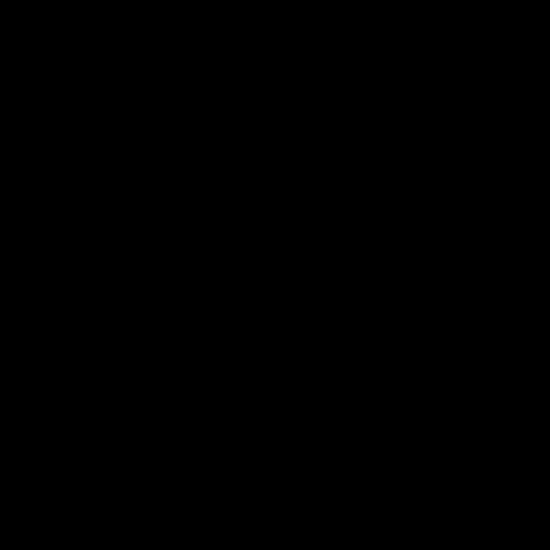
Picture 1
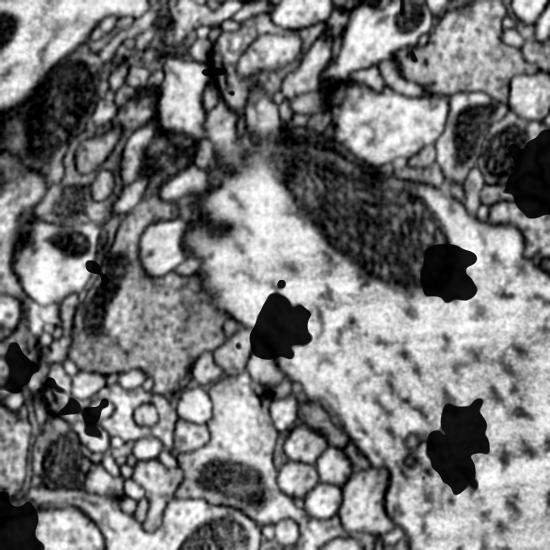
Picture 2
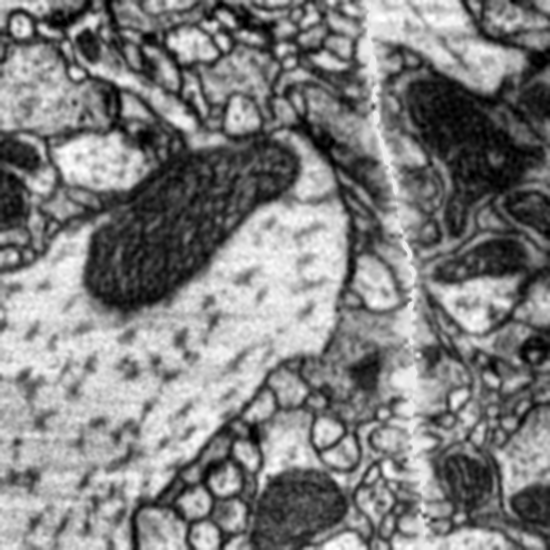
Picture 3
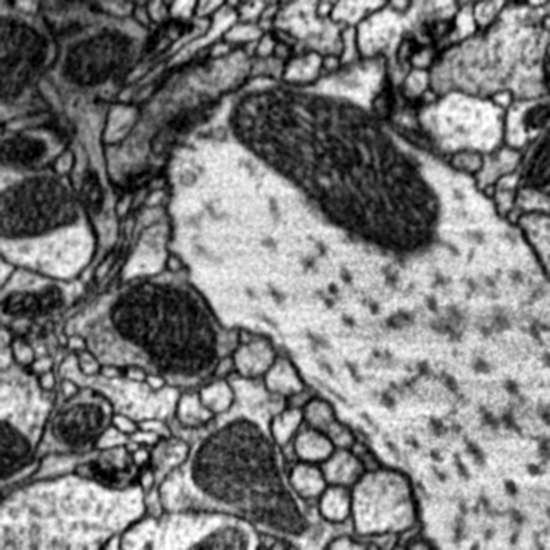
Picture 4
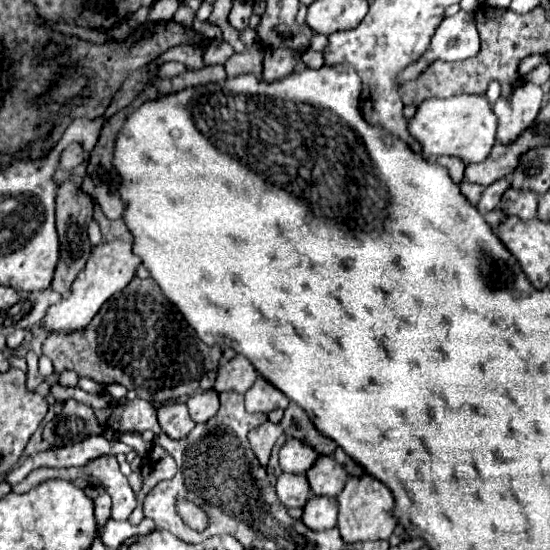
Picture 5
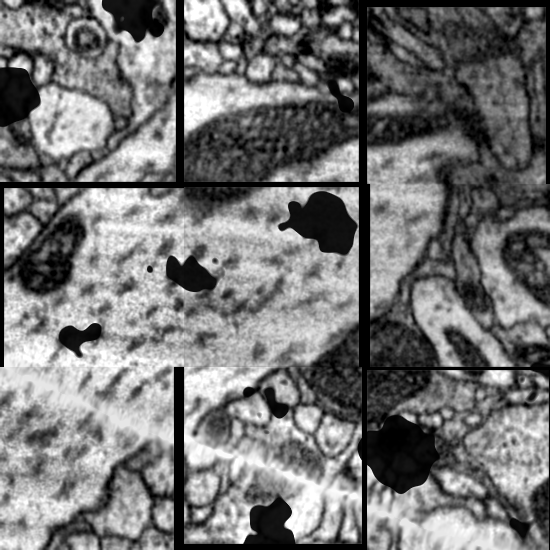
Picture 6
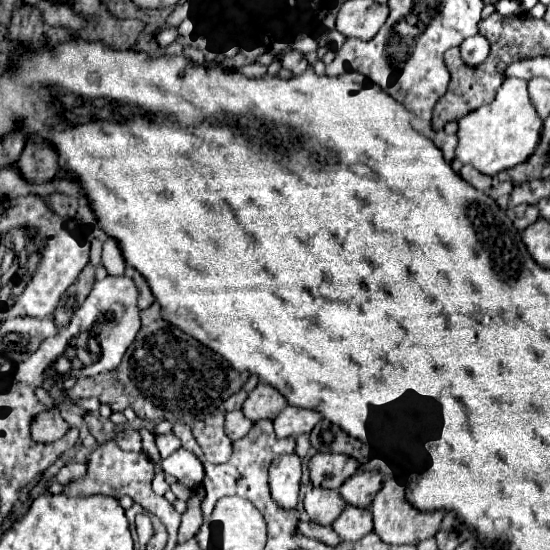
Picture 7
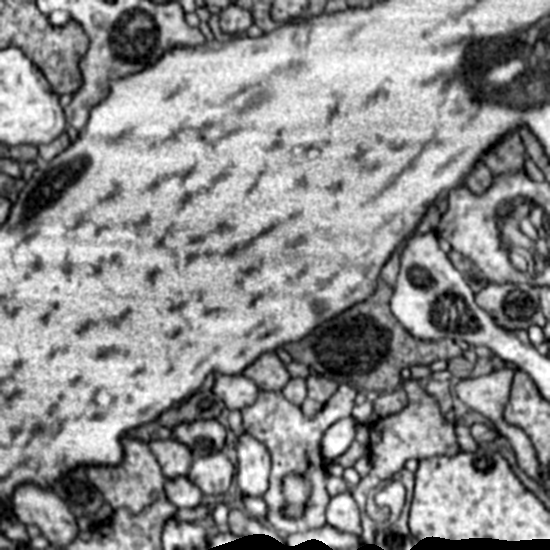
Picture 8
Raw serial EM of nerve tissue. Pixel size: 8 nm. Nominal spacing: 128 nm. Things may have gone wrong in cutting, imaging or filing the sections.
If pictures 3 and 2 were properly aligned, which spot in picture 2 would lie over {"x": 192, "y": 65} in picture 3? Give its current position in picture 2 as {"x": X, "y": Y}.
{"x": 308, "y": 31}

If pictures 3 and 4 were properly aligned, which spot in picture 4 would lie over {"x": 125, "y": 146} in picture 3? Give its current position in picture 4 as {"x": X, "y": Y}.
{"x": 419, "y": 109}

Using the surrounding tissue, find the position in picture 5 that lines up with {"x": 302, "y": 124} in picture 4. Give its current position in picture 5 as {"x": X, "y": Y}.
{"x": 280, "y": 133}

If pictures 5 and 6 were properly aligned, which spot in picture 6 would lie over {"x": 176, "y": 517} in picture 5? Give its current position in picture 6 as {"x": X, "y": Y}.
{"x": 316, "y": 523}

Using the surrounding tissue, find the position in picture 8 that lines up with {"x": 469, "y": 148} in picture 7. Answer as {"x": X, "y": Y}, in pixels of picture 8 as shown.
{"x": 61, "y": 118}

